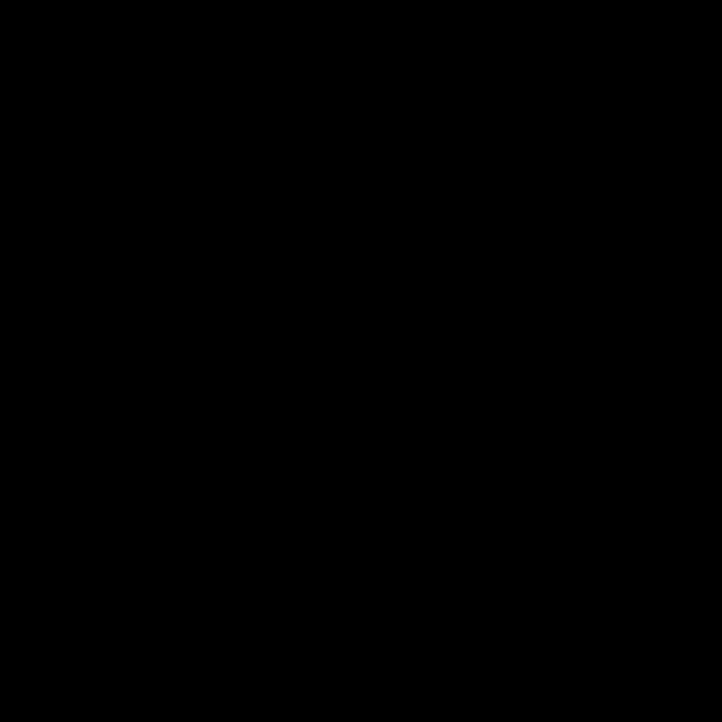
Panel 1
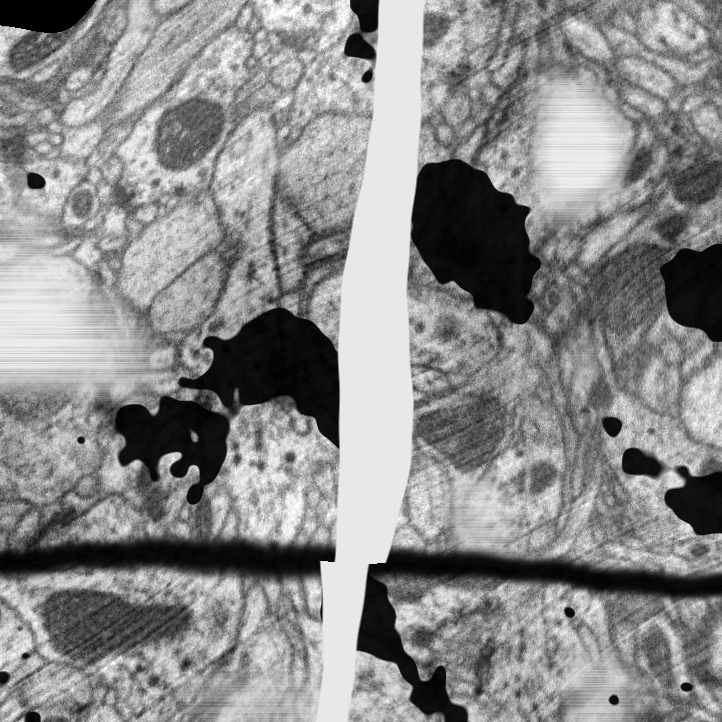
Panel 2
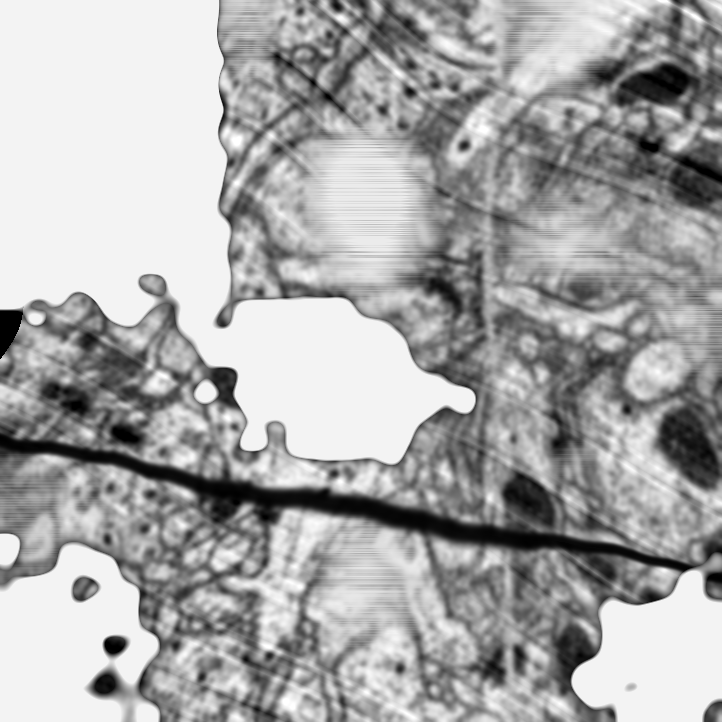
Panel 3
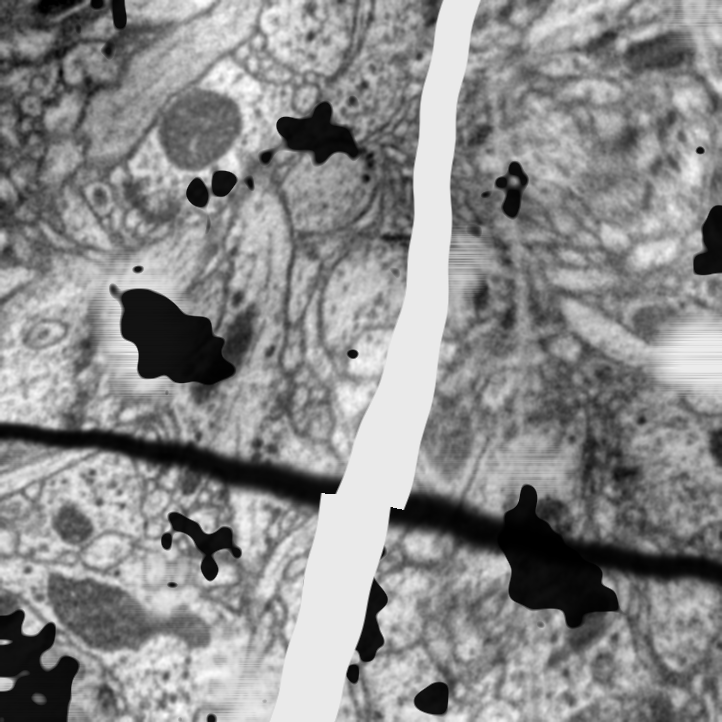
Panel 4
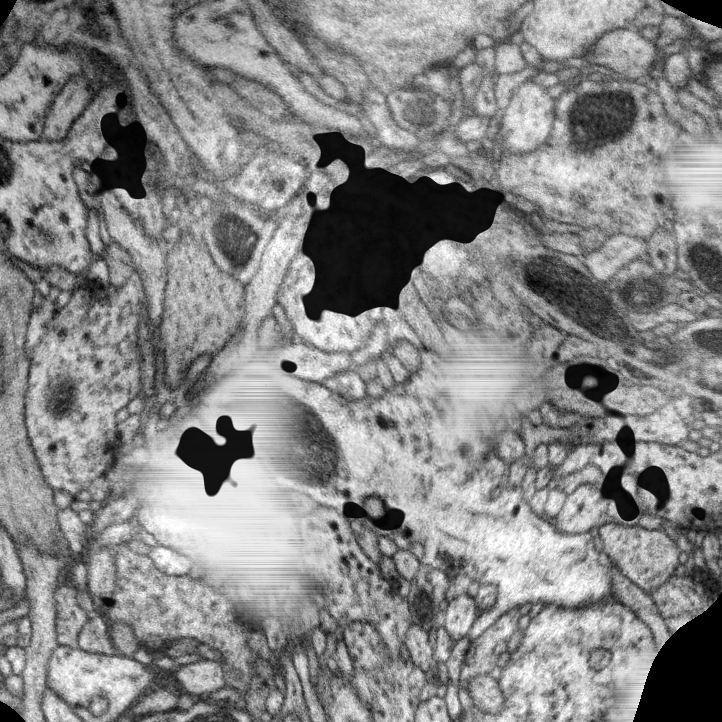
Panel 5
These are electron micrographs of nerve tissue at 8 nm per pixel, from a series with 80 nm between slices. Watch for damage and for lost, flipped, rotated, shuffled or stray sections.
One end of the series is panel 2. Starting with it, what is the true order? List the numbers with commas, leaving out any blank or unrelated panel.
2, 4, 3, 5

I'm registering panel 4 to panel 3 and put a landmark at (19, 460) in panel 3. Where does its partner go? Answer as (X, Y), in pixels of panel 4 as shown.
(7, 470)

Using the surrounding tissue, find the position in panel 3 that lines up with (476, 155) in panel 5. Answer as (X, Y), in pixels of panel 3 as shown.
(577, 358)

